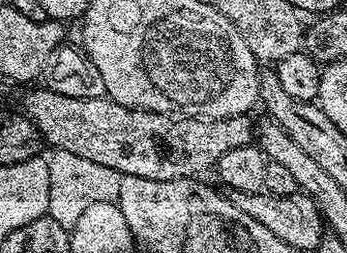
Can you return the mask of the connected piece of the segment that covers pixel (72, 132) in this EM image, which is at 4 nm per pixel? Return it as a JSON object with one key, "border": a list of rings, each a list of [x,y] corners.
{"border":[[[47,88],[32,90],[24,98],[23,113],[38,128],[49,147],[72,152],[75,156],[92,160],[103,167],[116,169],[121,175],[142,176],[146,180],[178,180],[200,178],[211,171],[232,148],[251,146],[254,142],[254,122],[251,117],[198,118],[195,116],[173,116],[149,110],[132,110],[118,104],[113,98],[75,98],[62,96]]]}

